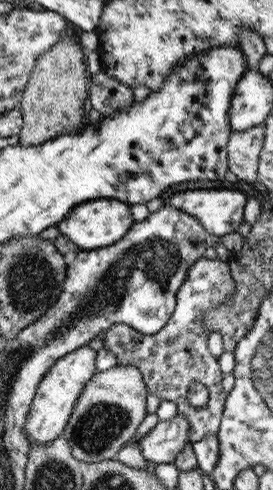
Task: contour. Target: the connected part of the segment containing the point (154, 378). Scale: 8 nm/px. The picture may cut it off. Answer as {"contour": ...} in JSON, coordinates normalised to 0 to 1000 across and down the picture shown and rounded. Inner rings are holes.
{"contour":[[[740,524],[689,551],[681,571],[652,588],[641,633],[586,676],[564,684],[520,684],[462,659],[410,663],[385,676],[381,710],[425,727],[432,743],[498,747],[520,759],[538,800],[568,802],[590,818],[630,818],[648,829],[648,847],[689,859],[700,906],[736,900],[762,886],[795,888],[810,867],[835,804],[817,798],[817,761],[799,735],[758,706],[766,680],[762,671],[747,671],[740,653],[769,629],[842,612],[857,584],[828,533]],[[718,778],[747,782],[766,796],[766,827],[736,835],[707,835],[685,818],[689,790]]]}

